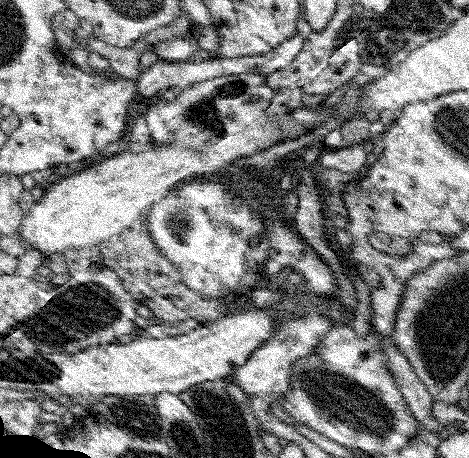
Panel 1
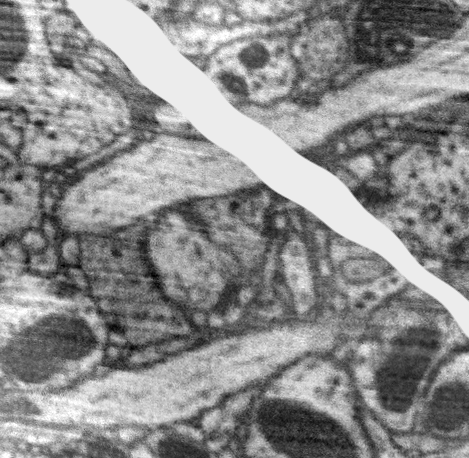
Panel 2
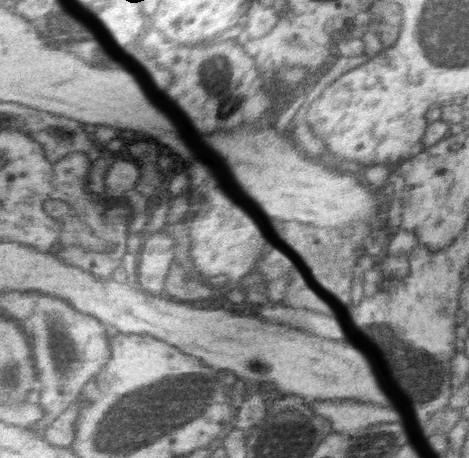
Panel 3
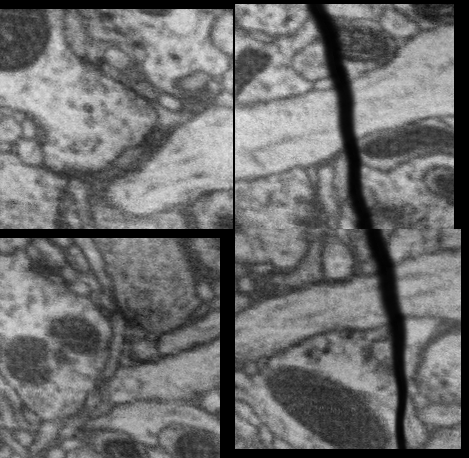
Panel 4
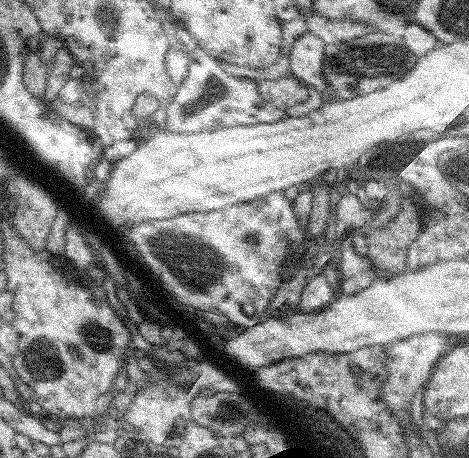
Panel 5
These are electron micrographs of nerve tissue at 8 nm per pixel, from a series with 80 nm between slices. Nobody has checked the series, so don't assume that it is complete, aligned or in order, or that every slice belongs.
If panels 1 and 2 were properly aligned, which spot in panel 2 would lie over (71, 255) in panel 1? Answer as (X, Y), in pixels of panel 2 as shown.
(83, 249)

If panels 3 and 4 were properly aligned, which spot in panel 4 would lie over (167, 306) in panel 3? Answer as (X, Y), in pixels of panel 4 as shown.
(318, 295)

